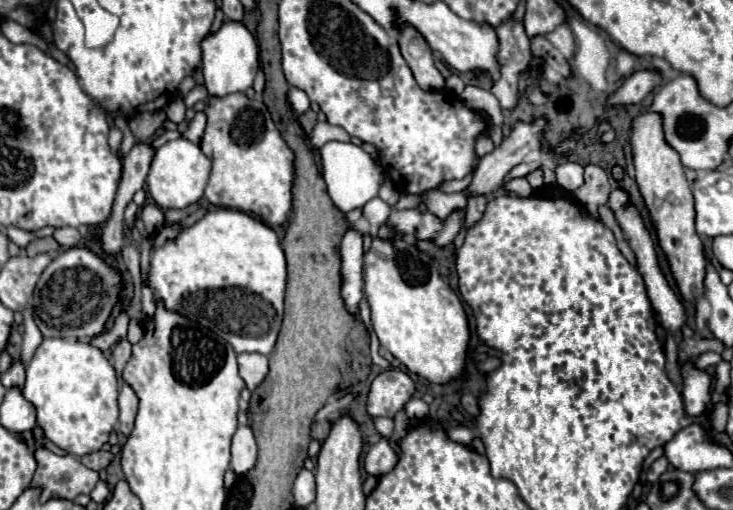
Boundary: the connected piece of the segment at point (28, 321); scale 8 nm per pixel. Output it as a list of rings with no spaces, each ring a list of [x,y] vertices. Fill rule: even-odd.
[[[29,310],[23,312],[23,318],[25,318],[25,322],[23,322],[23,326],[25,326],[25,334],[23,334],[23,344],[21,344],[21,362],[27,364],[27,362],[33,358],[33,352],[35,352],[37,346],[41,344],[43,336],[41,336],[39,328],[35,326],[33,316],[31,316]]]

